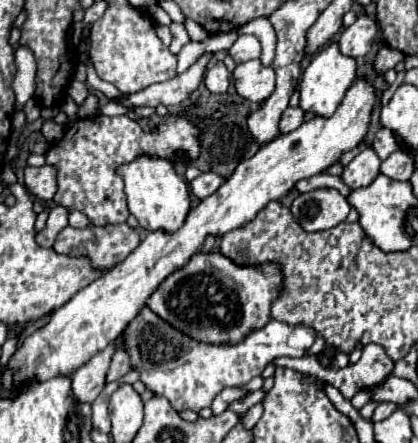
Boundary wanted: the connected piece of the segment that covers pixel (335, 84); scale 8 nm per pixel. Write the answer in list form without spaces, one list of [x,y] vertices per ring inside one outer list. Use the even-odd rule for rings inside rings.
[[[330,42],[328,46],[324,46],[322,50],[318,50],[312,58],[312,62],[308,64],[308,68],[302,74],[300,80],[300,108],[304,112],[314,112],[320,116],[332,116],[338,108],[338,104],[342,102],[346,90],[350,88],[350,84],[356,78],[356,60],[354,58],[346,58],[340,50],[338,50],[338,42]]]

